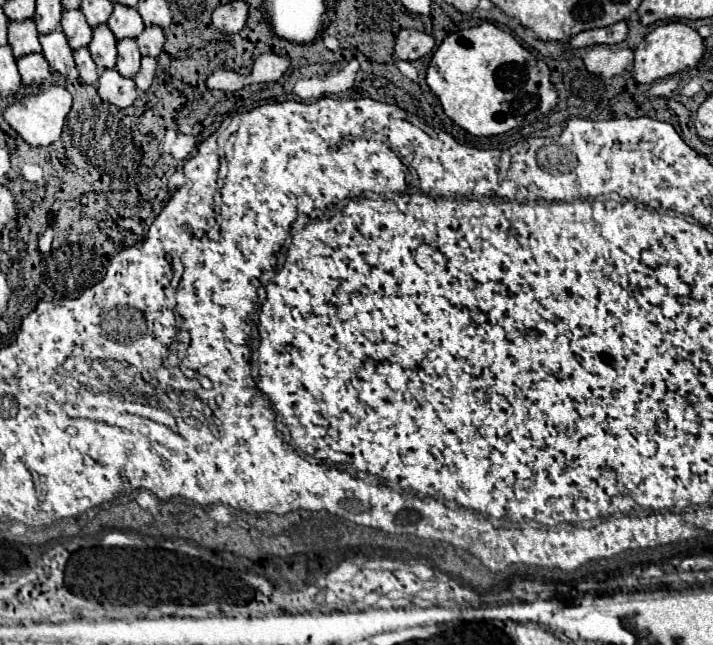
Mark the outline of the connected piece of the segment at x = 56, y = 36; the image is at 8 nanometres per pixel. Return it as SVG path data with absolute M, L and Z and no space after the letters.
M62 30L40 36L40 44L42 44L42 54L54 72L62 74L66 80L78 78L78 70L76 70L76 64L72 58L72 50L70 50L68 40L64 38Z

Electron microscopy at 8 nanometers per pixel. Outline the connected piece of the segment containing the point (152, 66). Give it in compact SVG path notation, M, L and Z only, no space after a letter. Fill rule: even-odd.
M142 58L142 66L140 66L138 74L134 76L136 88L146 92L154 80L154 74L156 74L156 58Z

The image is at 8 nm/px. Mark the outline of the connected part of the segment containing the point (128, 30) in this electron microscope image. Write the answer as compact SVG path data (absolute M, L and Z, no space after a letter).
M114 6L114 12L108 20L108 28L112 30L116 40L138 38L144 30L144 22L134 8L128 10L128 6Z

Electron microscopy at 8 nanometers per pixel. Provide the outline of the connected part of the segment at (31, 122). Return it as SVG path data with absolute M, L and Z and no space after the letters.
M50 86L48 90L44 90L40 94L26 96L20 102L16 102L14 106L8 106L4 112L4 118L26 144L36 146L36 148L44 148L44 146L54 144L60 138L64 120L70 112L70 106L72 106L70 92L66 88L60 88L60 86Z

